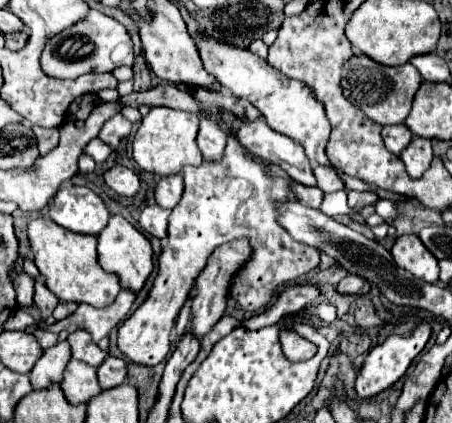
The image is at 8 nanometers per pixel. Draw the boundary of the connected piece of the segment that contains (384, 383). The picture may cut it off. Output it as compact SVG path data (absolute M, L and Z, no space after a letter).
M419 322L407 338L393 334L393 336L387 336L381 346L371 348L369 354L365 356L361 372L357 374L357 380L355 380L357 396L359 398L371 398L371 396L387 390L389 386L393 386L407 372L407 368L411 366L415 356L425 348L429 338L431 338L431 324L429 322Z

